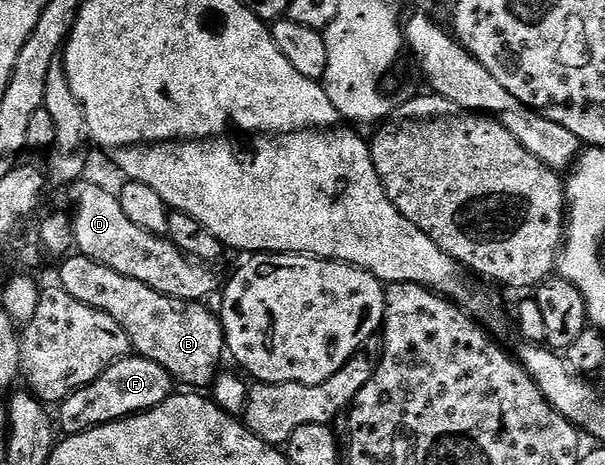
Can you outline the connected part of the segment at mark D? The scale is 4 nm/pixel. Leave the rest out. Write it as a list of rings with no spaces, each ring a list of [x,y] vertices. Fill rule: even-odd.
[[[82,182],[73,189],[74,208],[74,242],[77,251],[83,256],[100,262],[100,266],[108,266],[108,270],[116,270],[116,274],[124,274],[124,278],[136,278],[136,282],[144,282],[144,286],[152,286],[152,290],[160,290],[160,294],[168,294],[168,298],[180,298],[181,300],[205,301],[205,296],[210,296],[219,291],[220,280],[214,273],[213,267],[199,264],[190,256],[185,256],[166,236],[148,234],[140,226],[130,221],[120,207],[117,195],[113,191],[101,188],[98,184],[86,184]]]

